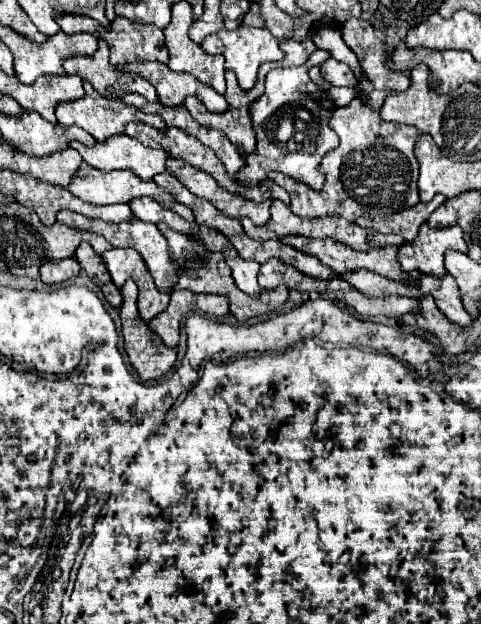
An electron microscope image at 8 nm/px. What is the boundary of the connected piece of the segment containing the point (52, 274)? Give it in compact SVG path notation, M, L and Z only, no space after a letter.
M74 257L64 259L64 261L48 261L40 267L40 279L46 285L54 285L54 283L64 283L70 277L76 277L80 273L80 265Z

